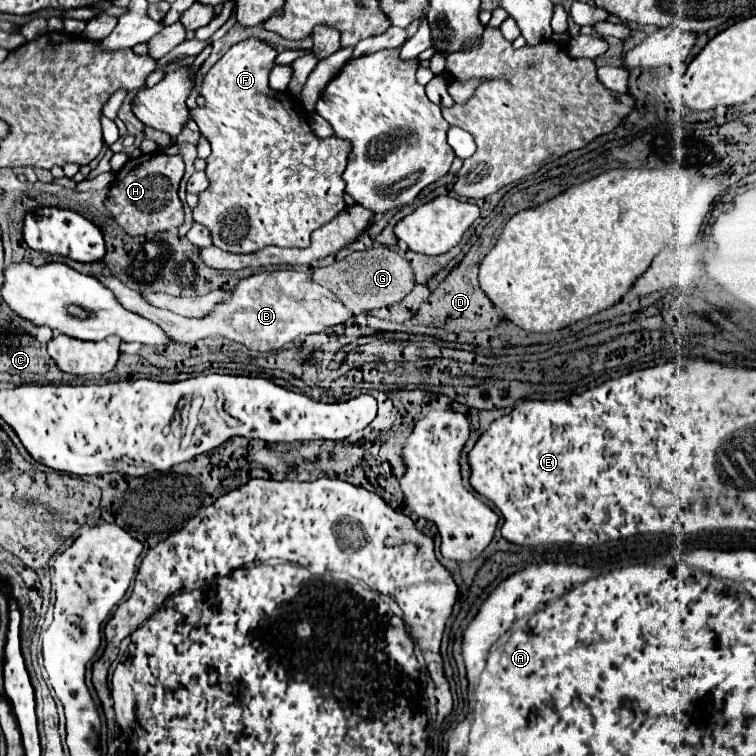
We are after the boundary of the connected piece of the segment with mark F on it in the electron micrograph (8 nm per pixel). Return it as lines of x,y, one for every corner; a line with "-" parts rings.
259,37
235,43
203,79
201,95
207,101
205,107
191,111
201,135
211,143
211,155
205,167
209,187
199,195
193,219
211,231
215,247
229,253
255,253
267,245
307,247
311,233
345,209
345,181
341,173
351,155
351,143
335,135
319,139
309,127
301,103
291,93
269,87
269,73
275,67
277,55

